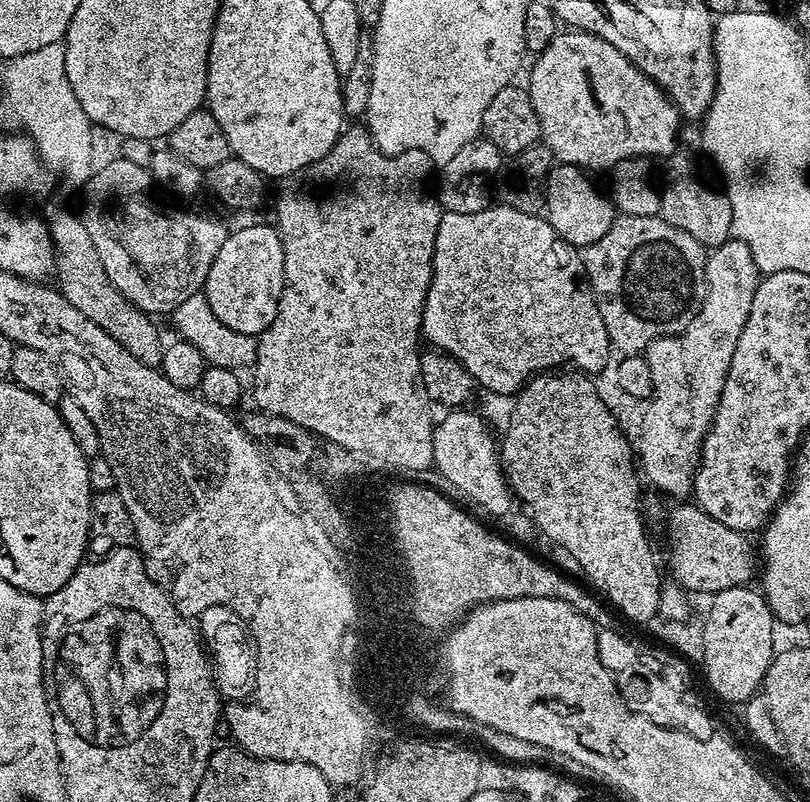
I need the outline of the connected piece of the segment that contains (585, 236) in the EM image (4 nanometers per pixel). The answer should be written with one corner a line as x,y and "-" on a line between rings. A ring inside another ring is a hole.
553,163
548,171
548,183
542,197
542,208
550,227
562,237
566,243
583,250
588,244
598,242
606,230
610,230
618,213
612,207
611,199
604,196
592,185
587,171
574,164

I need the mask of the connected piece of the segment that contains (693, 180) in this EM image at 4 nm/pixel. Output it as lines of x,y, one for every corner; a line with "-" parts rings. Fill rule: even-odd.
683,150
672,153
668,164
668,185
660,192
660,214
670,226
686,230
690,238
711,250
722,246
732,236
732,211
727,195
723,191
708,188
706,181
700,177
696,164

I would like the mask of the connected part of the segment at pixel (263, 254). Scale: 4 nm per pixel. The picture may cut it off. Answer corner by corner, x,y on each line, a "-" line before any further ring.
248,224
245,228
229,231
222,242
222,250
214,254
214,266
210,266
210,274
206,278
202,294
210,302
220,322
230,326
230,330
238,330
238,334
259,338
274,322
278,314
278,302
284,289
284,251
280,235
275,227
268,224

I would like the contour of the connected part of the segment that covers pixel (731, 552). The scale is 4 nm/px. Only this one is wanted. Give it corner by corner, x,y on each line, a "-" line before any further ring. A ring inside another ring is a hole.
680,502
668,516
668,564
672,567
672,576
677,585
689,594
708,592
715,594
731,588
743,588
751,585
752,575
758,572
758,552
752,549
752,544
745,533
730,530
730,526
722,526
718,518
710,518
695,503

